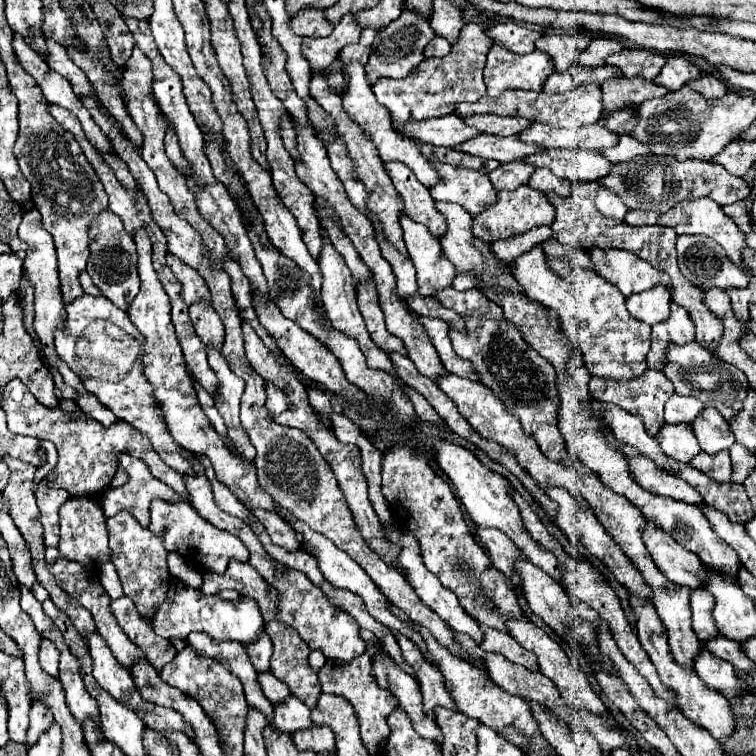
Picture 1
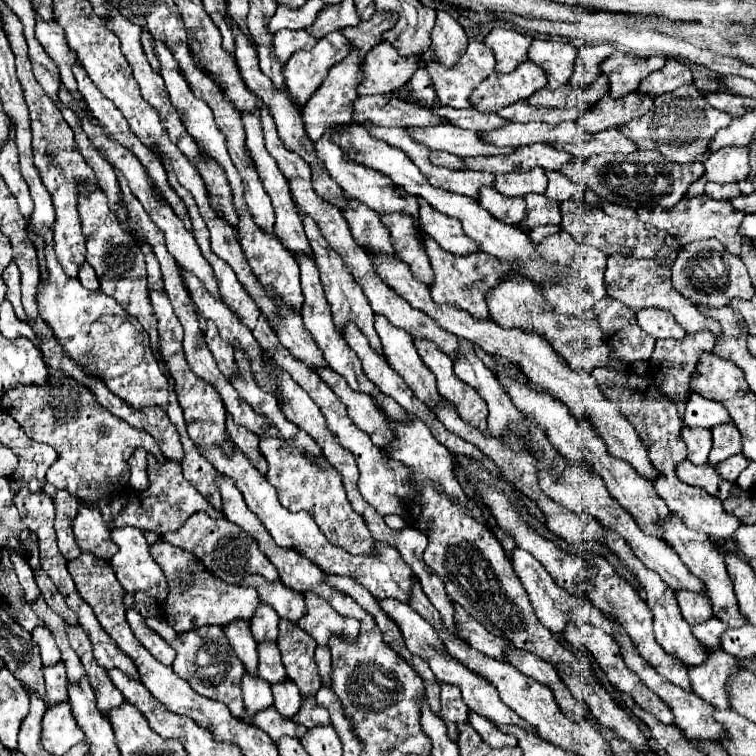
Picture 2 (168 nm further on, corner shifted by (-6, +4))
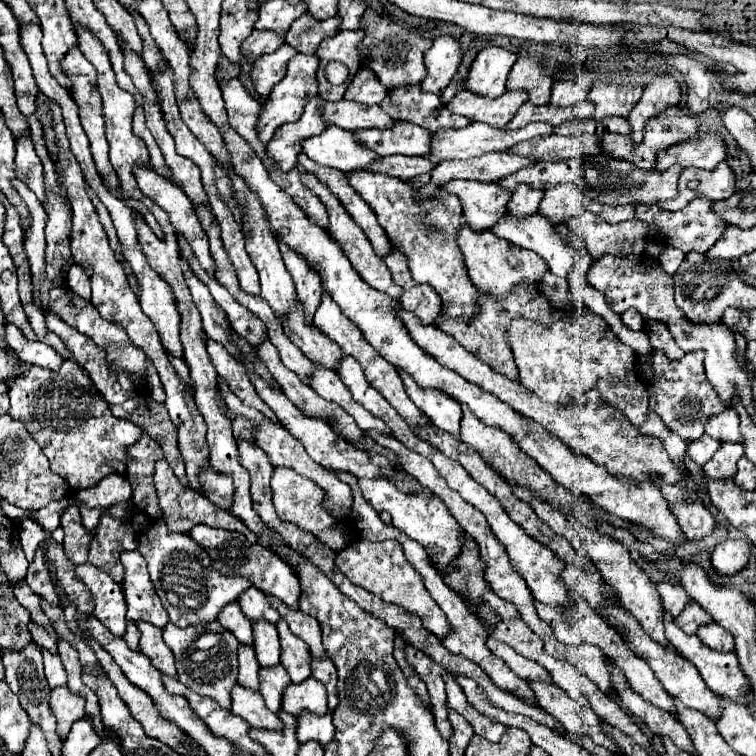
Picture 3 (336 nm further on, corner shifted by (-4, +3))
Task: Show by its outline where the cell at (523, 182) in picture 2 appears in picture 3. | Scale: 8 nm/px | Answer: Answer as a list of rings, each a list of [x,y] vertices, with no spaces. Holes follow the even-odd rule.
[[[518,184],[510,196],[508,212],[512,212],[512,216],[528,216],[528,212],[536,212],[542,194],[544,192],[540,188],[534,188],[530,184]]]

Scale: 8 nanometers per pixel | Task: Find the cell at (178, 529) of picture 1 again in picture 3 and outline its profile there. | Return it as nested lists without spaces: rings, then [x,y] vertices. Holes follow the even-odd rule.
[[[196,524],[190,530],[190,538],[194,542],[198,542],[208,552],[208,556],[212,560],[212,566],[220,574],[224,574],[224,576],[242,576],[242,578],[250,580],[258,590],[278,596],[286,606],[298,608],[300,584],[296,580],[296,574],[288,568],[288,564],[284,560],[280,560],[278,556],[272,556],[272,552],[268,552],[264,546],[250,544],[246,540],[246,536],[242,536],[240,532],[216,530],[216,528],[210,528],[206,524]]]

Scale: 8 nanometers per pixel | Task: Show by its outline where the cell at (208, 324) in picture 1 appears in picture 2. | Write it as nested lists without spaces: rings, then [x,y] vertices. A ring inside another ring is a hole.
[[[208,321],[208,331],[206,331],[206,337],[204,339],[206,339],[206,345],[212,351],[212,355],[214,355],[216,363],[218,363],[220,371],[228,379],[234,379],[234,375],[238,375],[238,371],[234,367],[234,349],[220,337],[216,325],[210,323],[210,321]]]

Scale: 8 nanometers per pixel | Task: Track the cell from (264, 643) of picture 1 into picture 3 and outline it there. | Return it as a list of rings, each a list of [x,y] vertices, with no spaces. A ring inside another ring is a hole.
[[[250,586],[248,592],[244,592],[244,596],[238,600],[238,604],[250,622],[264,620],[270,624],[278,624],[278,620],[280,620],[280,614],[268,604],[264,592],[260,592],[254,586]]]

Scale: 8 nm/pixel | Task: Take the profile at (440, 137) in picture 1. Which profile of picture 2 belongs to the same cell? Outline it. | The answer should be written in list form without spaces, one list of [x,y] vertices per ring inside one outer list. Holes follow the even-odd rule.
[[[394,95],[358,97],[352,107],[352,121],[360,125],[372,123],[376,127],[428,127],[446,123],[428,109],[404,103]]]

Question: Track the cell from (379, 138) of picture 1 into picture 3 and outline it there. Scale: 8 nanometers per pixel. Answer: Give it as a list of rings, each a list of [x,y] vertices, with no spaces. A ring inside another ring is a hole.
[[[452,180],[442,184],[442,190],[460,198],[466,224],[474,230],[490,230],[492,224],[500,218],[500,212],[506,212],[508,190],[504,190],[500,184]]]

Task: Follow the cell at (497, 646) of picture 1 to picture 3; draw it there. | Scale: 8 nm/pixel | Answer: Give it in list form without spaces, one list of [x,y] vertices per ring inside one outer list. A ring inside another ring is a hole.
[[[528,680],[532,692],[538,698],[540,708],[544,708],[548,714],[552,714],[558,722],[564,724],[570,732],[590,736],[596,744],[620,752],[608,736],[604,736],[604,730],[600,728],[600,718],[590,708],[588,700],[572,700],[562,688],[558,688],[554,682],[544,680]]]

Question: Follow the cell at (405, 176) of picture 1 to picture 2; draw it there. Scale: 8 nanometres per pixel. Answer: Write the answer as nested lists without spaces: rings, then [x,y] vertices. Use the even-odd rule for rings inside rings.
[[[418,199],[418,201],[420,201],[420,225],[422,225],[422,229],[430,237],[434,237],[434,241],[444,251],[454,253],[454,255],[480,253],[478,243],[474,243],[474,239],[470,239],[462,231],[462,223],[458,223],[458,219],[442,215],[432,205],[428,205],[424,199]]]

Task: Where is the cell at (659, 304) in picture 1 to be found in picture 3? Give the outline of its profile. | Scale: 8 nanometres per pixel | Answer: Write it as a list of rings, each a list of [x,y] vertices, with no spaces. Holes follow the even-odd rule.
[[[646,322],[644,330],[650,334],[652,348],[658,348],[658,350],[666,352],[666,356],[670,360],[676,360],[676,358],[684,356],[684,350],[678,348],[678,344],[674,342],[674,338],[672,338],[672,334],[670,334],[670,330],[664,322]]]

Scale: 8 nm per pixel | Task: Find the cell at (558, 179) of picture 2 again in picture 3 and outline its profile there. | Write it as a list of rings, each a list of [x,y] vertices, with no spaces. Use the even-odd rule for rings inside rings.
[[[556,184],[544,192],[538,212],[546,216],[552,224],[566,224],[568,220],[584,212],[580,196],[582,194],[576,184]]]

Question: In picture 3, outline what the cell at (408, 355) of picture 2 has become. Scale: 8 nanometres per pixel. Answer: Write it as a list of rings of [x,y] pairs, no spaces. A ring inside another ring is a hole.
[[[398,368],[398,374],[404,382],[406,394],[430,418],[430,422],[436,428],[460,438],[460,418],[462,418],[460,404],[454,398],[450,398],[448,394],[440,392],[438,388],[420,388],[412,380],[412,376],[404,372],[402,368]]]

